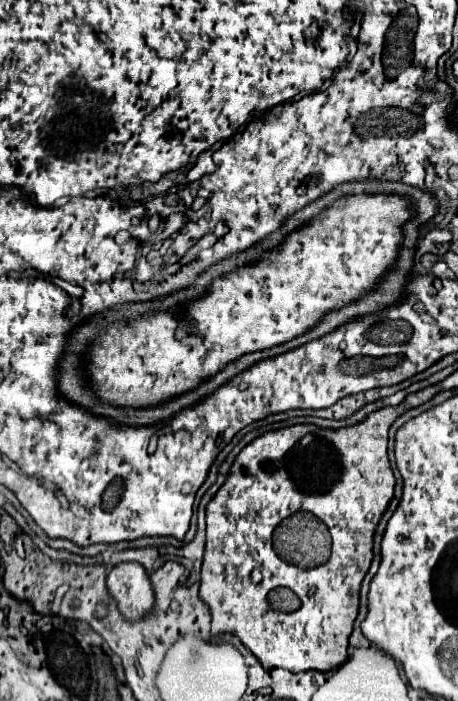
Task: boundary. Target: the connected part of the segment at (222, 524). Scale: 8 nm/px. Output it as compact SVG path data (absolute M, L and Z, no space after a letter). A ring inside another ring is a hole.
M414 394L408 396L402 404L398 406L390 406L390 408L382 408L374 414L370 414L364 422L356 424L356 426L350 426L350 428L340 428L340 430L328 430L328 428L318 428L318 426L312 426L312 424L298 424L298 426L290 426L290 428L282 428L282 430L276 430L276 432L268 432L260 438L256 438L252 444L248 444L236 458L236 462L232 464L232 470L230 470L230 476L226 480L226 484L218 490L218 494L212 498L212 502L208 504L206 508L206 552L204 552L204 564L202 564L202 584L200 584L200 598L208 604L210 612L212 612L212 634L220 634L220 632L232 632L236 634L242 644L246 648L250 648L250 652L262 662L264 668L284 668L284 670L290 670L290 672L302 672L302 670L320 670L320 672L328 672L328 670L334 670L338 668L340 664L346 662L348 658L348 638L352 634L352 624L358 616L358 610L360 610L360 584L372 564L372 546L374 546L374 532L376 532L376 526L384 514L384 510L388 508L392 496L394 496L394 486L396 486L396 480L394 480L394 474L392 474L392 468L390 468L390 462L388 462L388 430L390 430L390 424L400 416L404 414L408 408L412 408L414 404ZM296 512L310 512L314 516L318 516L326 526L350 526L350 542L342 542L342 536L338 540L332 538L332 554L326 562L326 568L308 568L308 570L302 570L294 564L288 564L284 562L282 558L278 558L278 554L274 552L274 546L272 546L272 532L274 528L288 516L296 514ZM254 570L260 570L262 574L262 580L258 584L252 582L252 572ZM274 588L290 588L294 594L298 594L298 598L302 600L302 608L296 610L296 612L276 612L270 602L268 602L268 594L270 590Z

